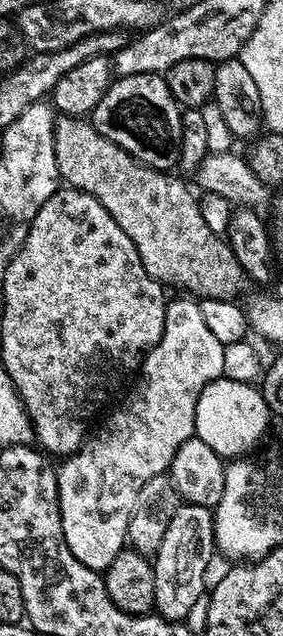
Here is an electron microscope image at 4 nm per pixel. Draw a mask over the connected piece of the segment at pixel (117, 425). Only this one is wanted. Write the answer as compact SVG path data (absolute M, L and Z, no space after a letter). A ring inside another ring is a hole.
M190 295L180 296L182 297L175 301L174 298L167 300L166 322L160 335L160 343L156 343L156 347L146 352L136 377L138 382L126 397L126 406L116 410L98 430L95 428L82 446L65 458L62 465L57 466L58 502L66 546L89 569L106 570L112 559L116 559L116 555L127 548L126 532L140 489L153 476L160 476L169 470L180 443L194 436L196 403L200 391L209 381L225 374L226 346L212 335L204 323L199 302Z

